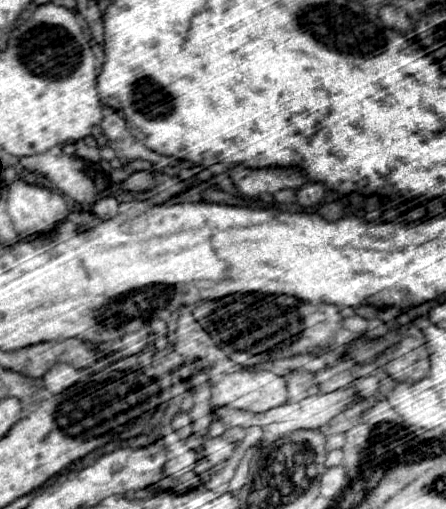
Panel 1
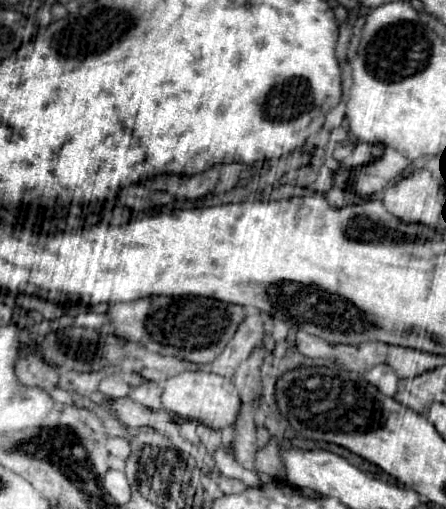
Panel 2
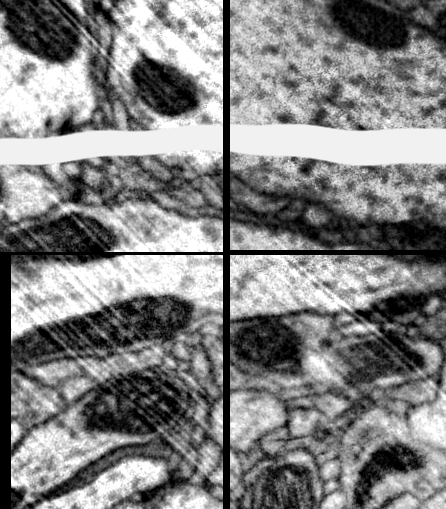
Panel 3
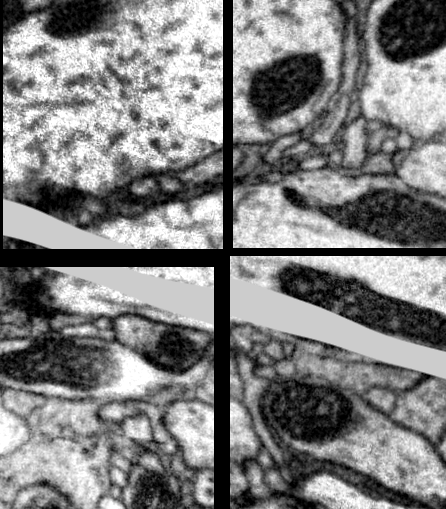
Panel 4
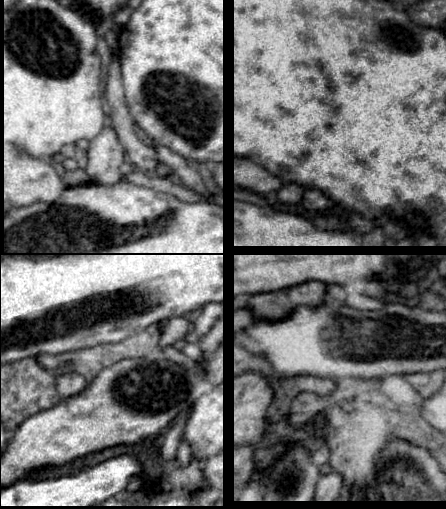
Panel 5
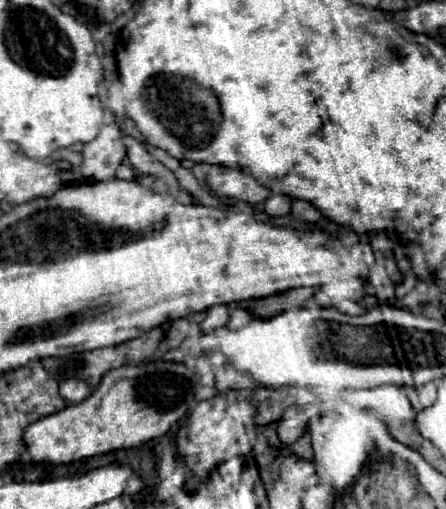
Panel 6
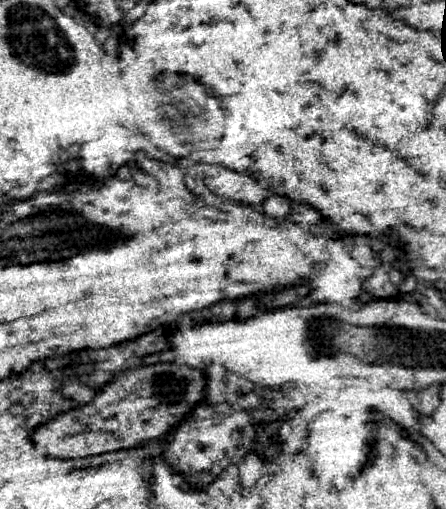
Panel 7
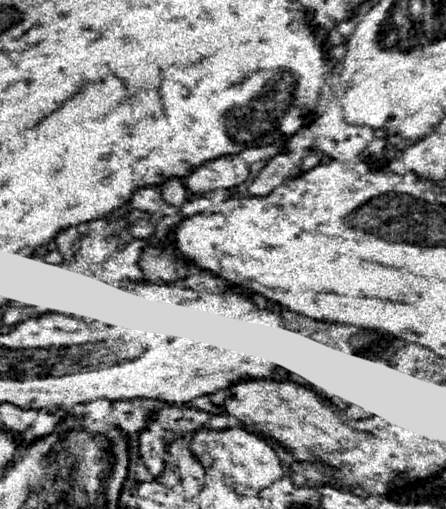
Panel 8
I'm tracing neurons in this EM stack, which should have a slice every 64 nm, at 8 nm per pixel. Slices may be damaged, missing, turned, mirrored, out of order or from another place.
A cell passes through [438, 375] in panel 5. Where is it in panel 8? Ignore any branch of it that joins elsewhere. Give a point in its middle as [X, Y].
[12, 421]

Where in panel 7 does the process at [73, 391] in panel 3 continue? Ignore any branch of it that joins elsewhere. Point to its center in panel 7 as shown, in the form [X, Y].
[77, 392]

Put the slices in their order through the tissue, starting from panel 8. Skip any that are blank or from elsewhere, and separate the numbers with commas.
8, 7, 6, 5, 4, 3, 2, 1

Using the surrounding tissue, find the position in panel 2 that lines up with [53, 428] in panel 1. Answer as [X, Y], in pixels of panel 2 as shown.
[392, 428]

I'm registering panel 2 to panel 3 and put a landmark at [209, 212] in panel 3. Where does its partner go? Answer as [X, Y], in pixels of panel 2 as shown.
[236, 199]

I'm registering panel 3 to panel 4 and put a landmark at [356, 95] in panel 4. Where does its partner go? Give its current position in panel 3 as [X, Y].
[101, 98]

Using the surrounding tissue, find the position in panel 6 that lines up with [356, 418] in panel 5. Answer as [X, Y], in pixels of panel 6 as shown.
[345, 426]

